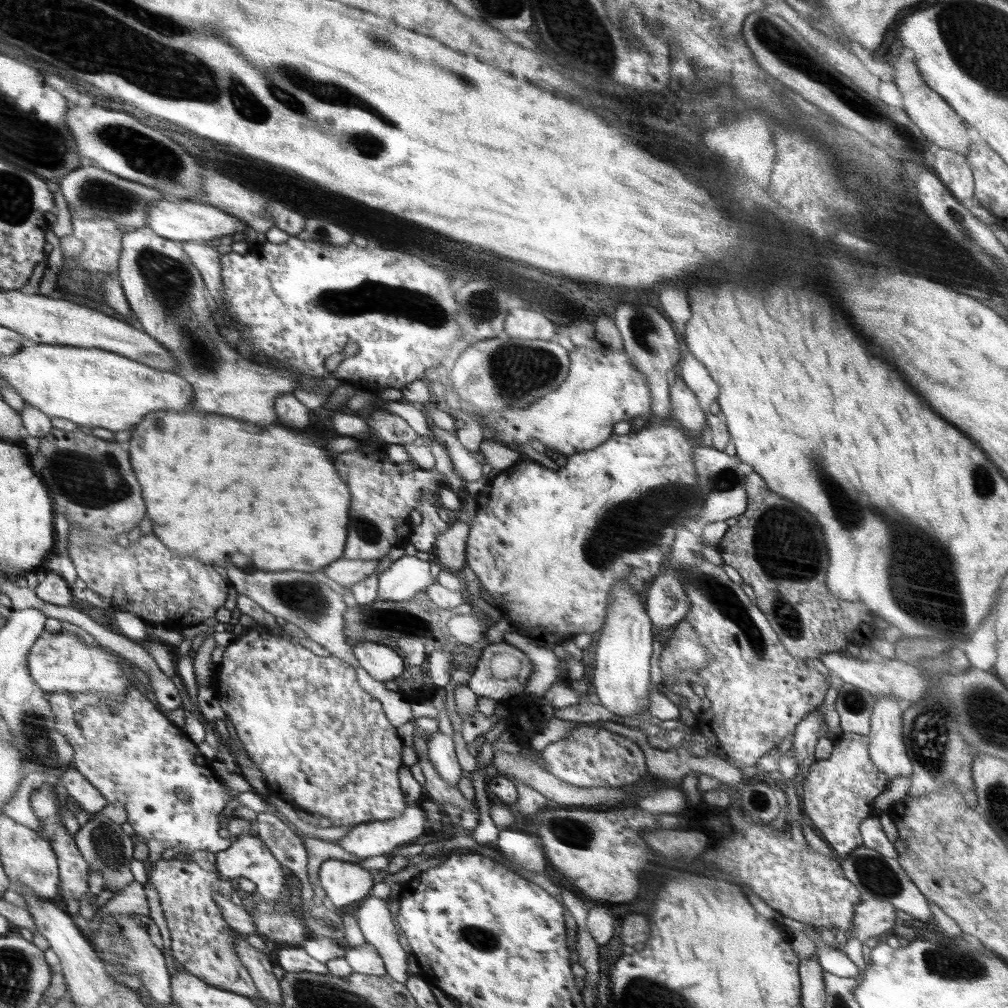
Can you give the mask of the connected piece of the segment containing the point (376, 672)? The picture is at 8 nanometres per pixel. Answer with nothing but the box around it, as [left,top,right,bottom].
[353,642,404,682]

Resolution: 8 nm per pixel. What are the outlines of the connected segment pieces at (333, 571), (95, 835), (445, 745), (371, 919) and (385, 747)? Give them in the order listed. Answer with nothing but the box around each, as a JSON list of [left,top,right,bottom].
[[321,558,380,587],[75,813,135,896],[426,730,464,786],[356,892,410,984],[212,632,407,827]]

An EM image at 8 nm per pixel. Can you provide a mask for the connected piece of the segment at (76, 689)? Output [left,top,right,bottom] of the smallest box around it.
[28,631,134,703]

